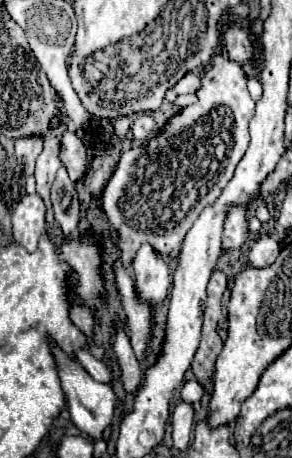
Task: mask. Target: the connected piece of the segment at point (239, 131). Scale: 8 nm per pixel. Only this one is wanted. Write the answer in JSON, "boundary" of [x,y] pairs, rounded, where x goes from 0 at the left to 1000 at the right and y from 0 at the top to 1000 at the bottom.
{"boundary":[[[791,57],[764,74],[771,92],[771,122],[736,122],[723,131],[723,144],[702,153],[688,170],[688,197],[675,201],[675,223],[661,231],[627,236],[620,249],[592,253],[565,279],[497,314],[497,323],[449,323],[414,336],[414,349],[401,358],[394,380],[366,397],[353,428],[346,428],[346,454],[360,459],[380,507],[394,507],[408,520],[387,515],[387,528],[414,541],[414,568],[421,576],[449,576],[462,550],[490,528],[524,533],[524,541],[558,559],[613,559],[613,541],[627,528],[627,515],[682,472],[682,463],[723,445],[750,419],[777,406],[777,397],[798,384],[798,371],[825,341],[846,328],[853,314],[853,288],[846,271],[873,245],[873,223],[853,210],[846,197],[846,166],[832,153],[839,135],[866,131],[866,92],[860,74],[846,66],[825,66],[818,57]]]}

